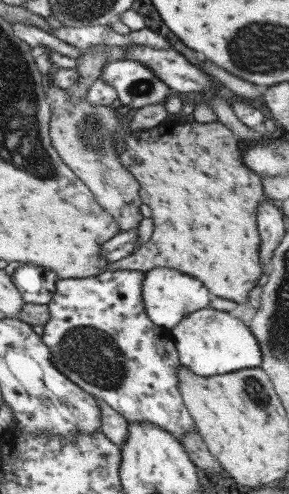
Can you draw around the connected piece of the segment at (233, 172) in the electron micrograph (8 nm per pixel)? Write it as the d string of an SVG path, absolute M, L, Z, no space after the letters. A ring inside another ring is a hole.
M168 120L163 121L157 128L155 127L154 129L146 131L140 129L132 131L127 129L122 140L124 141L126 150L120 154L120 162L139 182L140 198L142 202L146 204L146 206L150 206L150 210L152 210L154 230L150 240L144 243L140 249L136 249L132 255L128 255L122 260L113 262L111 265L108 265L105 270L138 270L144 272L152 270L154 267L172 267L173 269L180 270L180 272L184 274L192 275L194 278L197 278L197 280L202 282L204 287L211 292L212 296L233 300L236 304L246 303L249 292L256 286L256 282L260 280L259 278L264 268L263 264L260 262L260 255L258 254L260 235L258 234L259 230L256 222L259 204L263 202L266 197L264 196L262 178L254 174L249 168L246 168L241 161L241 148L238 137L220 121L198 123L194 120L193 122L178 124L174 120Z

